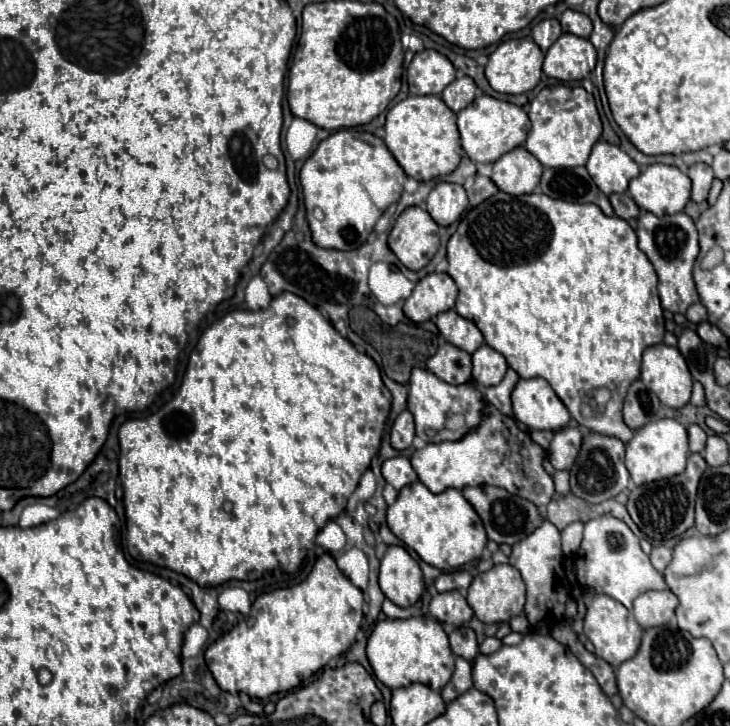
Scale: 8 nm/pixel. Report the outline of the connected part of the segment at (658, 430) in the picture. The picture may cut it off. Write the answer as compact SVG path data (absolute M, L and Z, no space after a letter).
M658 419L658 421L652 421L652 423L644 425L642 429L638 429L634 433L632 441L626 443L626 467L628 467L630 477L632 477L632 481L636 485L658 481L658 479L666 479L666 477L674 477L674 475L678 475L678 473L682 473L686 469L686 461L688 461L688 431L676 419Z

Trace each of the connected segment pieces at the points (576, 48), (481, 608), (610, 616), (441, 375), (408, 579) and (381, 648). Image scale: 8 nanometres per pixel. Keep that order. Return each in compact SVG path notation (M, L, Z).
M564 33L548 49L544 59L544 73L560 81L580 81L594 71L594 65L596 65L594 45L588 39Z
M494 565L486 573L478 573L468 587L468 605L482 623L504 623L524 611L526 585L522 575L512 565Z
M594 597L588 603L588 611L584 617L584 635L594 643L594 653L608 661L614 669L618 669L624 661L634 657L642 639L642 627L634 621L634 615L624 607L618 605L612 597Z
M450 343L438 347L436 355L428 359L426 367L442 381L450 385L464 385L472 381L470 355Z
M388 547L380 563L378 583L386 599L398 607L412 607L424 593L424 577L420 565L404 547Z
M430 615L378 621L368 639L366 655L376 679L382 681L388 689L422 683L430 685L434 691L440 691L454 673L454 653L450 651L448 637L442 625Z

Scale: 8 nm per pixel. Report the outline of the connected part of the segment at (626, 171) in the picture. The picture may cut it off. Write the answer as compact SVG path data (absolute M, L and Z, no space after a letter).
M598 141L586 163L586 169L602 193L626 193L630 179L638 177L640 167L616 145Z

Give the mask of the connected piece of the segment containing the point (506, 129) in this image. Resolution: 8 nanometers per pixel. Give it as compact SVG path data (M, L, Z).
M480 95L474 99L474 103L470 103L458 113L458 129L462 149L474 163L494 163L508 151L524 145L530 129L530 119L526 111L518 105L494 99L490 95Z

